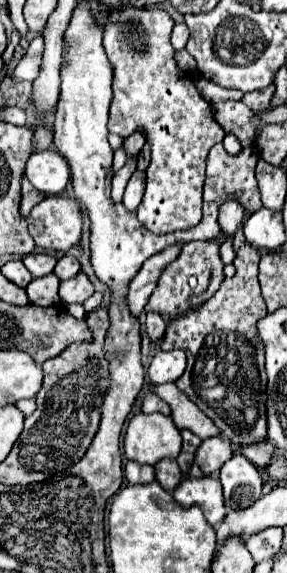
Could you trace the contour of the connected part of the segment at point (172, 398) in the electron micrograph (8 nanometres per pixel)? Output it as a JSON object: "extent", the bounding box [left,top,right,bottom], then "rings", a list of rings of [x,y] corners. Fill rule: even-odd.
{"extent":[154,384,222,440],"rings":[[[170,384],[156,386],[154,394],[158,394],[162,400],[166,400],[170,404],[172,420],[180,430],[188,428],[202,440],[222,434],[222,432],[218,432],[218,426],[194,402],[190,402],[188,396],[184,392],[180,392],[176,386],[170,386]]]}

